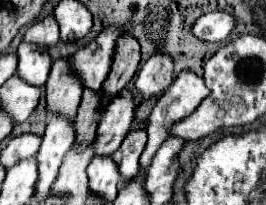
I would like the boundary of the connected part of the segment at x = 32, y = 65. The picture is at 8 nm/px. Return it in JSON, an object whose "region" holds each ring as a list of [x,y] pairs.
{"region":[[[21,42],[19,50],[19,66],[17,66],[17,74],[35,86],[41,86],[47,82],[49,70],[51,70],[51,56],[49,50],[45,48],[37,48],[37,44],[29,44],[29,42]]]}

